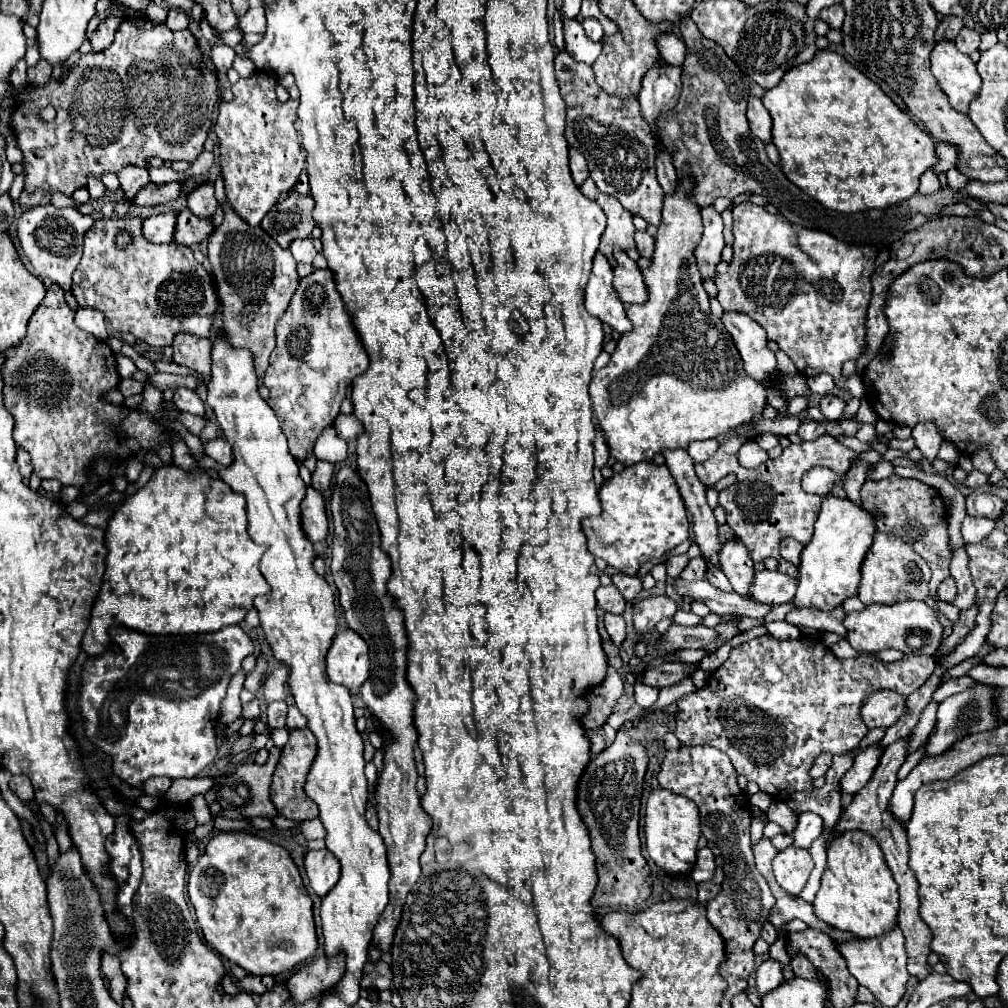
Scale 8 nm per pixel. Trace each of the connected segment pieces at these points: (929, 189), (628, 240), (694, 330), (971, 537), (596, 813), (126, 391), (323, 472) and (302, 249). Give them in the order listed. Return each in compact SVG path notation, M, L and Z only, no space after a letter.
M926 170L926 172L922 174L922 178L920 178L920 188L918 188L918 192L924 194L924 196L928 196L928 194L934 194L934 192L938 192L938 190L940 190L940 182L938 182L936 174L934 174L932 170Z
M590 178L580 186L580 190L590 200L598 202L608 218L608 226L606 226L606 230L602 234L602 242L600 242L600 252L614 266L614 256L612 256L614 248L620 248L626 252L628 248L636 246L636 242L634 242L636 228L632 224L632 214L626 208L622 208L622 204L614 196L602 194Z
M688 178L680 180L678 190L664 196L662 224L658 226L652 266L644 270L650 298L646 304L632 304L626 310L632 330L622 334L608 366L594 372L590 382L594 414L606 436L610 456L624 466L634 466L642 460L650 462L664 450L688 448L694 440L718 438L730 428L760 416L766 406L766 388L748 378L728 330L722 326L722 320L714 318L710 312L708 294L694 262L694 250L702 238L702 218L700 208L686 198L690 186L692 182Z
M966 516L962 520L962 538L964 544L976 544L982 538L986 538L994 530L994 520L992 518L976 518L976 516Z
M622 730L612 746L604 748L592 758L580 776L578 784L578 812L590 832L592 852L596 856L598 886L592 896L592 908L626 908L634 910L652 894L650 866L642 856L638 822L644 774L648 766L648 754L644 746L630 740Z
M122 380L120 382L120 392L124 396L134 396L134 394L140 394L144 390L144 382L136 382L136 380Z
M318 460L316 462L316 470L312 472L312 488L316 490L326 490L330 486L330 478L334 474L334 466L330 462L324 462L324 460Z
M296 238L296 240L290 244L290 252L292 252L292 256L294 256L298 262L312 262L314 256L318 254L310 238Z

